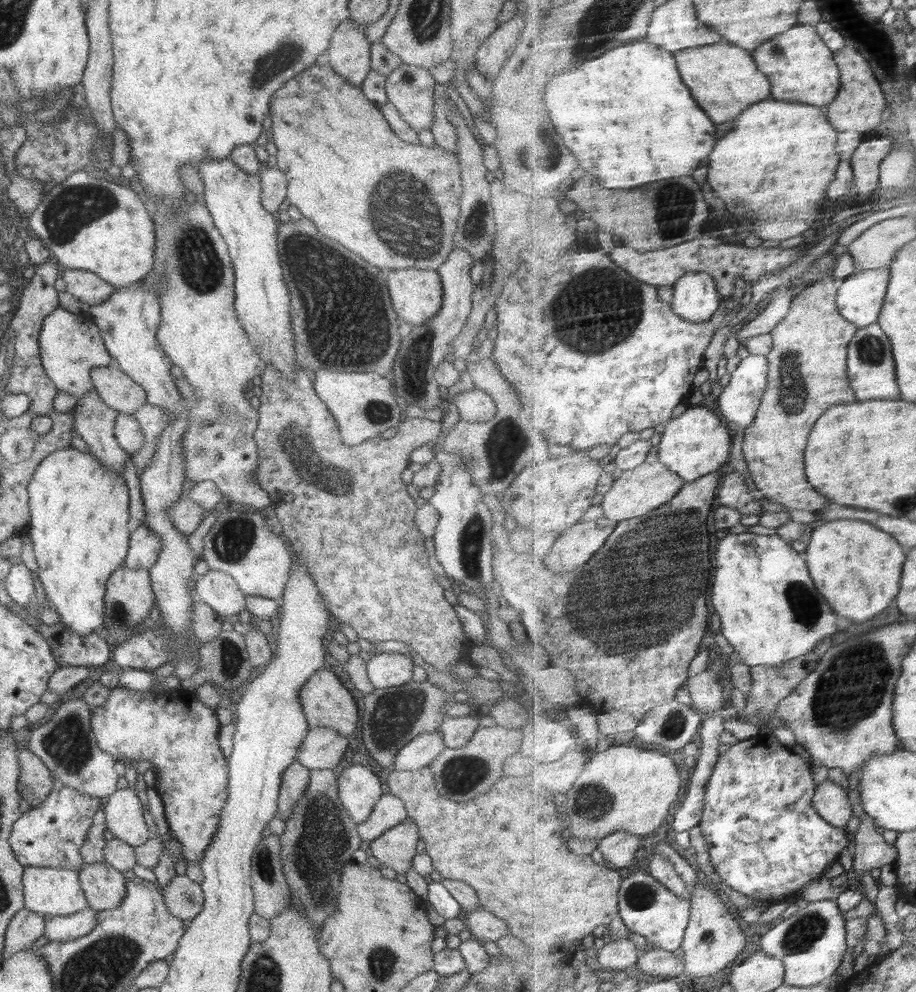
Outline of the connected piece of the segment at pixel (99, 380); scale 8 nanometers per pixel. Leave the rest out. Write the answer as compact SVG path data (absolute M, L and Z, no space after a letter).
M114 364L92 368L90 376L100 398L116 412L134 414L147 404L145 390Z

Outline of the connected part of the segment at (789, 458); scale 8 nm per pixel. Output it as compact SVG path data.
M817 279L812 284L818 286L820 292L830 288L832 290L830 294L836 294L836 300L816 300L812 296L812 292L816 292L816 290L806 288L795 297L790 314L772 330L774 348L770 354L767 354L768 360L772 362L770 386L763 398L763 404L760 406L756 424L752 424L745 430L743 444L745 460L758 490L770 502L779 503L789 510L799 509L817 514L832 504L832 500L826 498L824 494L820 494L808 480L806 448L808 448L810 432L814 430L816 422L832 406L852 404L858 400L849 375L848 348L851 347L851 342L860 328L840 312L837 304L839 292L844 283L841 280Z

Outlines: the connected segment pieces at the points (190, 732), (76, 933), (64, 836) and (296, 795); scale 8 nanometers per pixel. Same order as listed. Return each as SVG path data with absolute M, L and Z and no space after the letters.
M117 685L110 689L104 705L92 707L92 732L100 750L108 752L114 759L148 760L154 766L149 779L158 796L162 798L170 831L182 845L182 858L198 865L204 849L210 845L212 835L218 829L218 819L228 797L228 759L222 754L218 744L220 726L214 710L199 701L193 690L184 691L181 688L161 694Z
M88 906L69 915L44 915L46 930L44 936L50 941L76 940L92 932L96 926L96 910Z
M68 785L59 791L50 791L40 806L21 813L20 818L14 822L8 838L14 856L25 867L66 868L80 872L85 864L80 846L86 839L88 827L92 824L92 817L100 808L100 803L101 799L80 794Z
M294 760L283 773L277 800L277 812L280 812L280 818L284 821L292 816L294 806L298 804L298 800L304 796L304 790L308 788L310 769L305 767Z

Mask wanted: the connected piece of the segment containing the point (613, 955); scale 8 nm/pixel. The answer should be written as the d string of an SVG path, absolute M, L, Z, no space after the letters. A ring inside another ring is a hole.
M618 939L605 945L598 953L599 967L628 972L636 967L642 951L630 939Z

